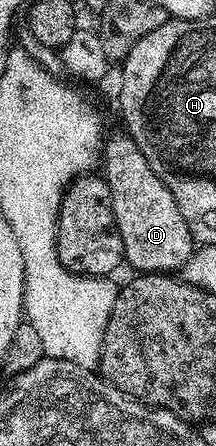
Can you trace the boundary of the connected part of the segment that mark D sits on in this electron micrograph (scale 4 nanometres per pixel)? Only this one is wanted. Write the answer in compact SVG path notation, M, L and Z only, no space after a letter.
M126 134L111 136L108 140L106 137L101 148L101 168L102 164L101 175L113 198L115 225L121 234L124 261L128 265L131 263L139 274L171 274L182 269L193 251L191 231L169 186L157 178L137 142Z

